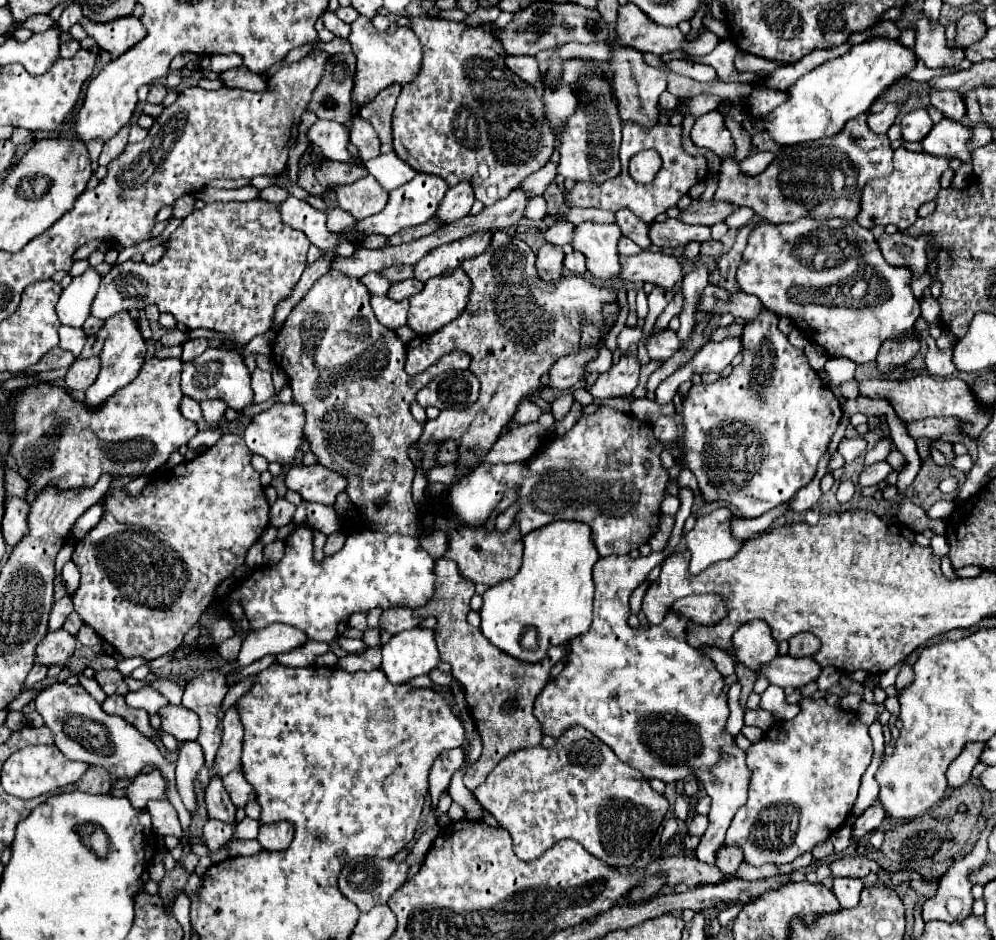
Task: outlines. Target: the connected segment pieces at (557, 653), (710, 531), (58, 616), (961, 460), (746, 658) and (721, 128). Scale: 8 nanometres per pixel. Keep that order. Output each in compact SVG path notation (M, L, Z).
M438 558L434 572L437 576L434 600L430 600L426 608L418 608L416 614L420 618L428 618L428 616L438 618L436 640L438 640L440 658L452 666L454 678L466 690L468 710L476 722L476 728L480 730L484 744L482 756L464 774L466 788L476 790L492 772L492 768L498 766L502 758L522 748L540 744L542 728L532 714L532 704L540 694L540 690L546 686L552 666L556 666L568 654L568 646L550 648L546 658L536 664L522 662L514 656L508 656L506 652L500 652L500 648L496 648L494 644L490 644L490 640L486 640L480 628L474 628L466 620L468 600L474 594L474 584L470 584L470 580L460 574L458 564L454 564L454 560Z
M716 508L714 512L700 516L696 526L684 534L686 548L690 552L690 574L698 576L704 568L714 562L732 558L742 542L734 540L730 534L730 510Z
M64 596L60 600L54 602L54 608L50 612L50 630L58 630L62 628L66 616L74 610L74 604L72 604L72 596Z
M964 454L961 456L956 456L952 462L949 463L951 468L954 468L959 471L968 472L972 466L973 461L968 454Z
M752 620L734 632L732 650L738 662L756 670L778 654L778 644L772 638L772 630L766 622Z
M718 110L696 118L696 124L692 128L692 142L696 146L710 148L720 158L734 154L732 136L724 124L724 116Z

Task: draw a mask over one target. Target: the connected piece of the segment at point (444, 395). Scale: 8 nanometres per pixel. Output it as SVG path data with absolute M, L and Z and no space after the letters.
M446 370L416 394L416 402L422 408L434 406L438 410L462 410L472 406L478 400L478 394L480 394L480 380L470 370Z

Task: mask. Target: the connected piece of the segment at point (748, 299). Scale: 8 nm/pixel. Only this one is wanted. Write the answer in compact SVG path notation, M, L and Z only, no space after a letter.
M706 286L706 292L700 300L700 310L722 316L732 314L734 318L742 318L744 322L752 322L764 310L764 304L746 292L726 292L720 286Z

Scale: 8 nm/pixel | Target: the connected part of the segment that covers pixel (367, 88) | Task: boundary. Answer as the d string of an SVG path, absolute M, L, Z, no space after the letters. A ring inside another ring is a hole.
M358 16L352 22L352 32L348 38L352 44L352 52L358 58L358 72L356 72L354 92L352 92L358 106L372 100L382 88L390 84L408 84L418 76L418 70L422 64L422 46L420 46L420 40L414 36L414 32L410 32L410 28L398 26L394 36L386 34L380 36L371 23L371 19Z

